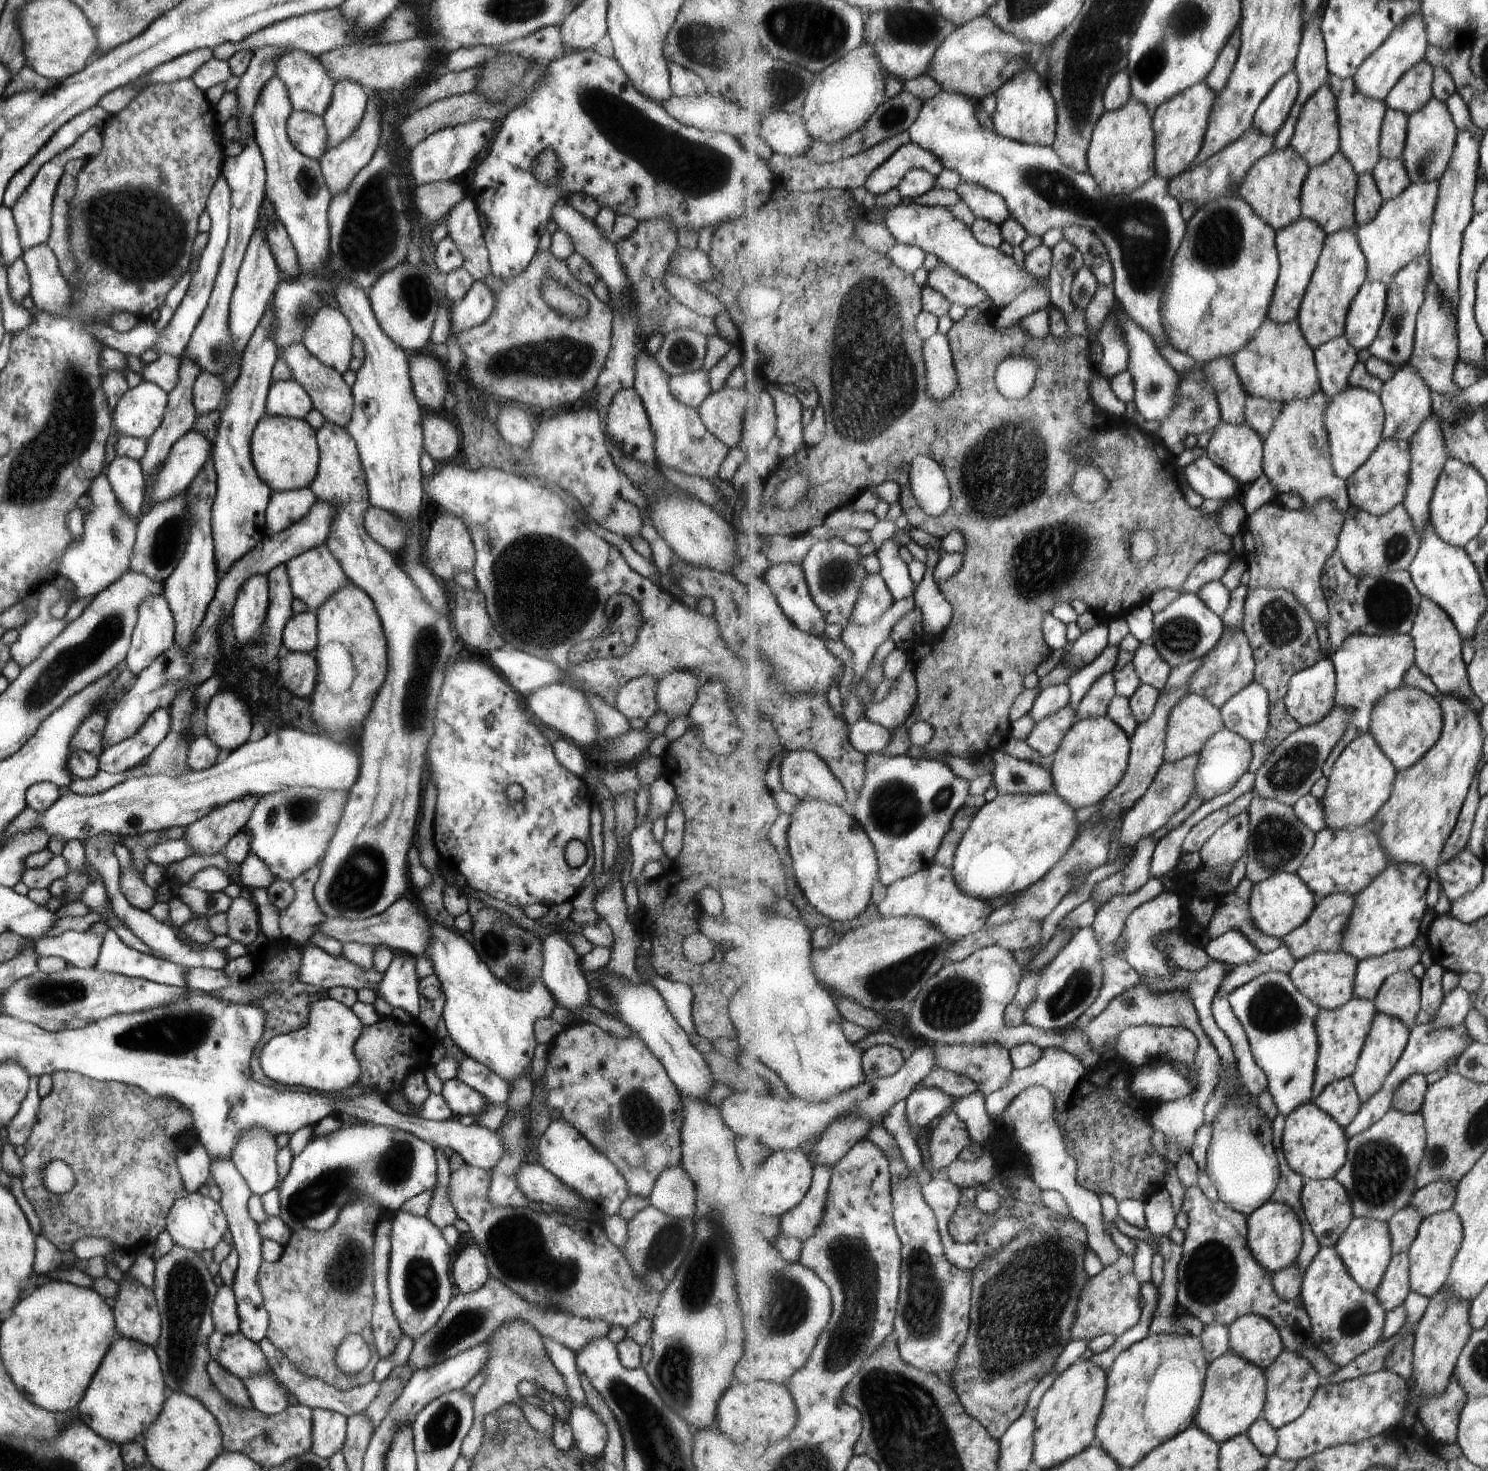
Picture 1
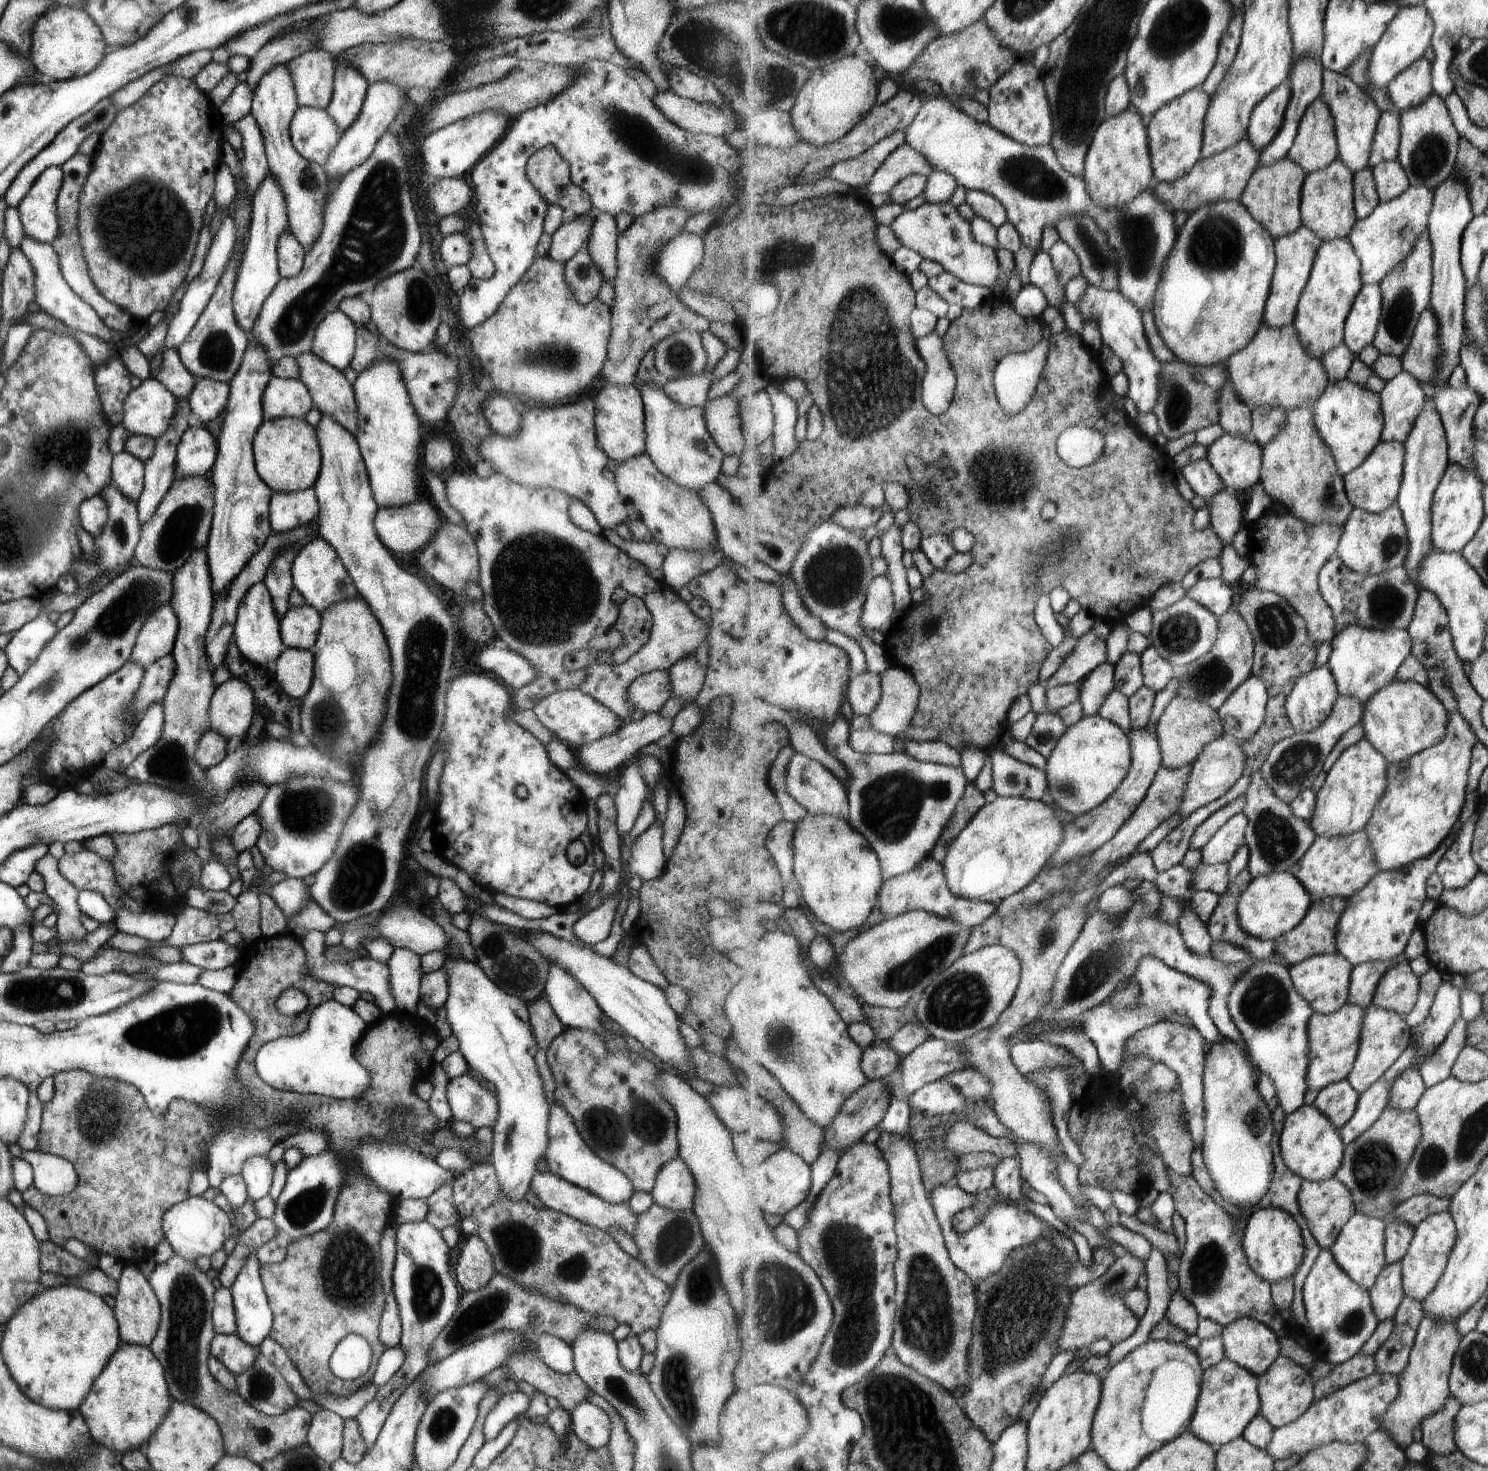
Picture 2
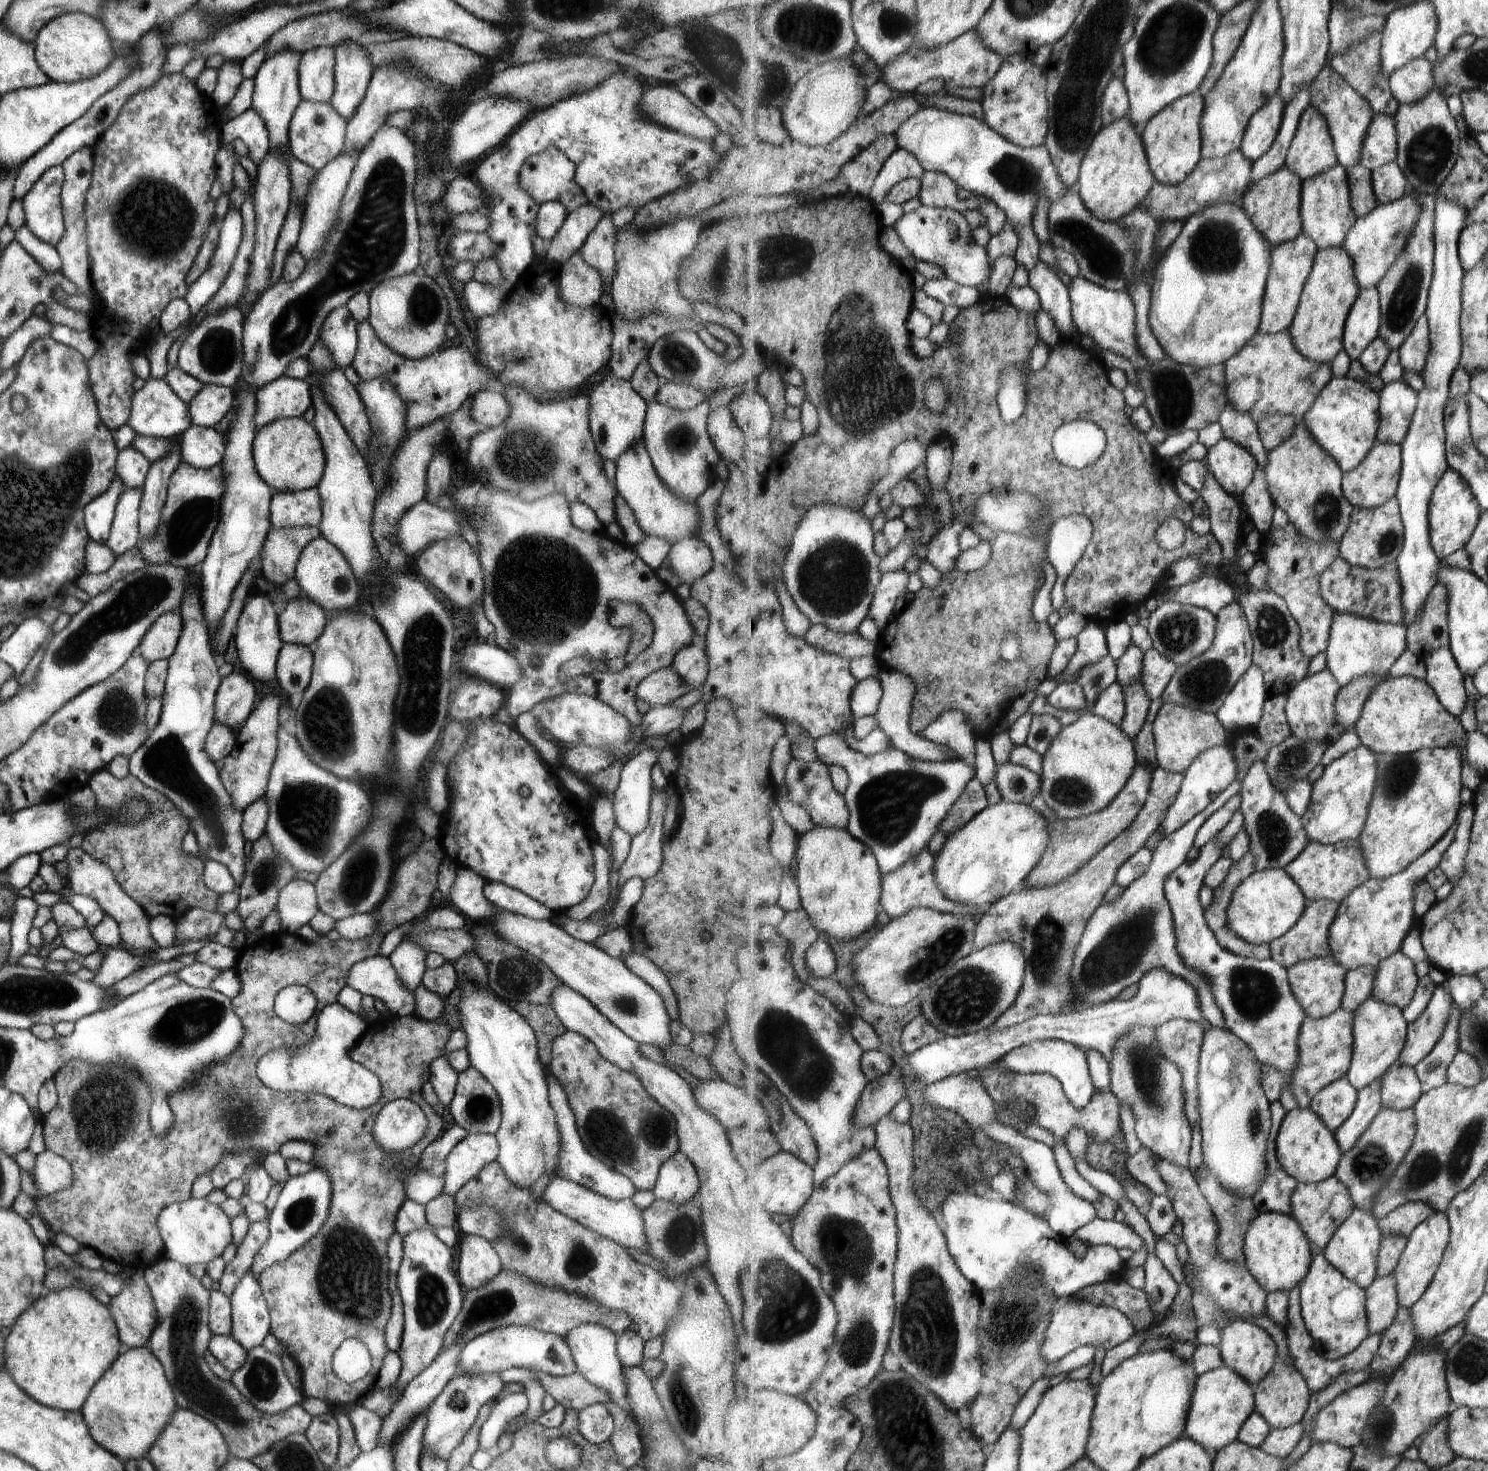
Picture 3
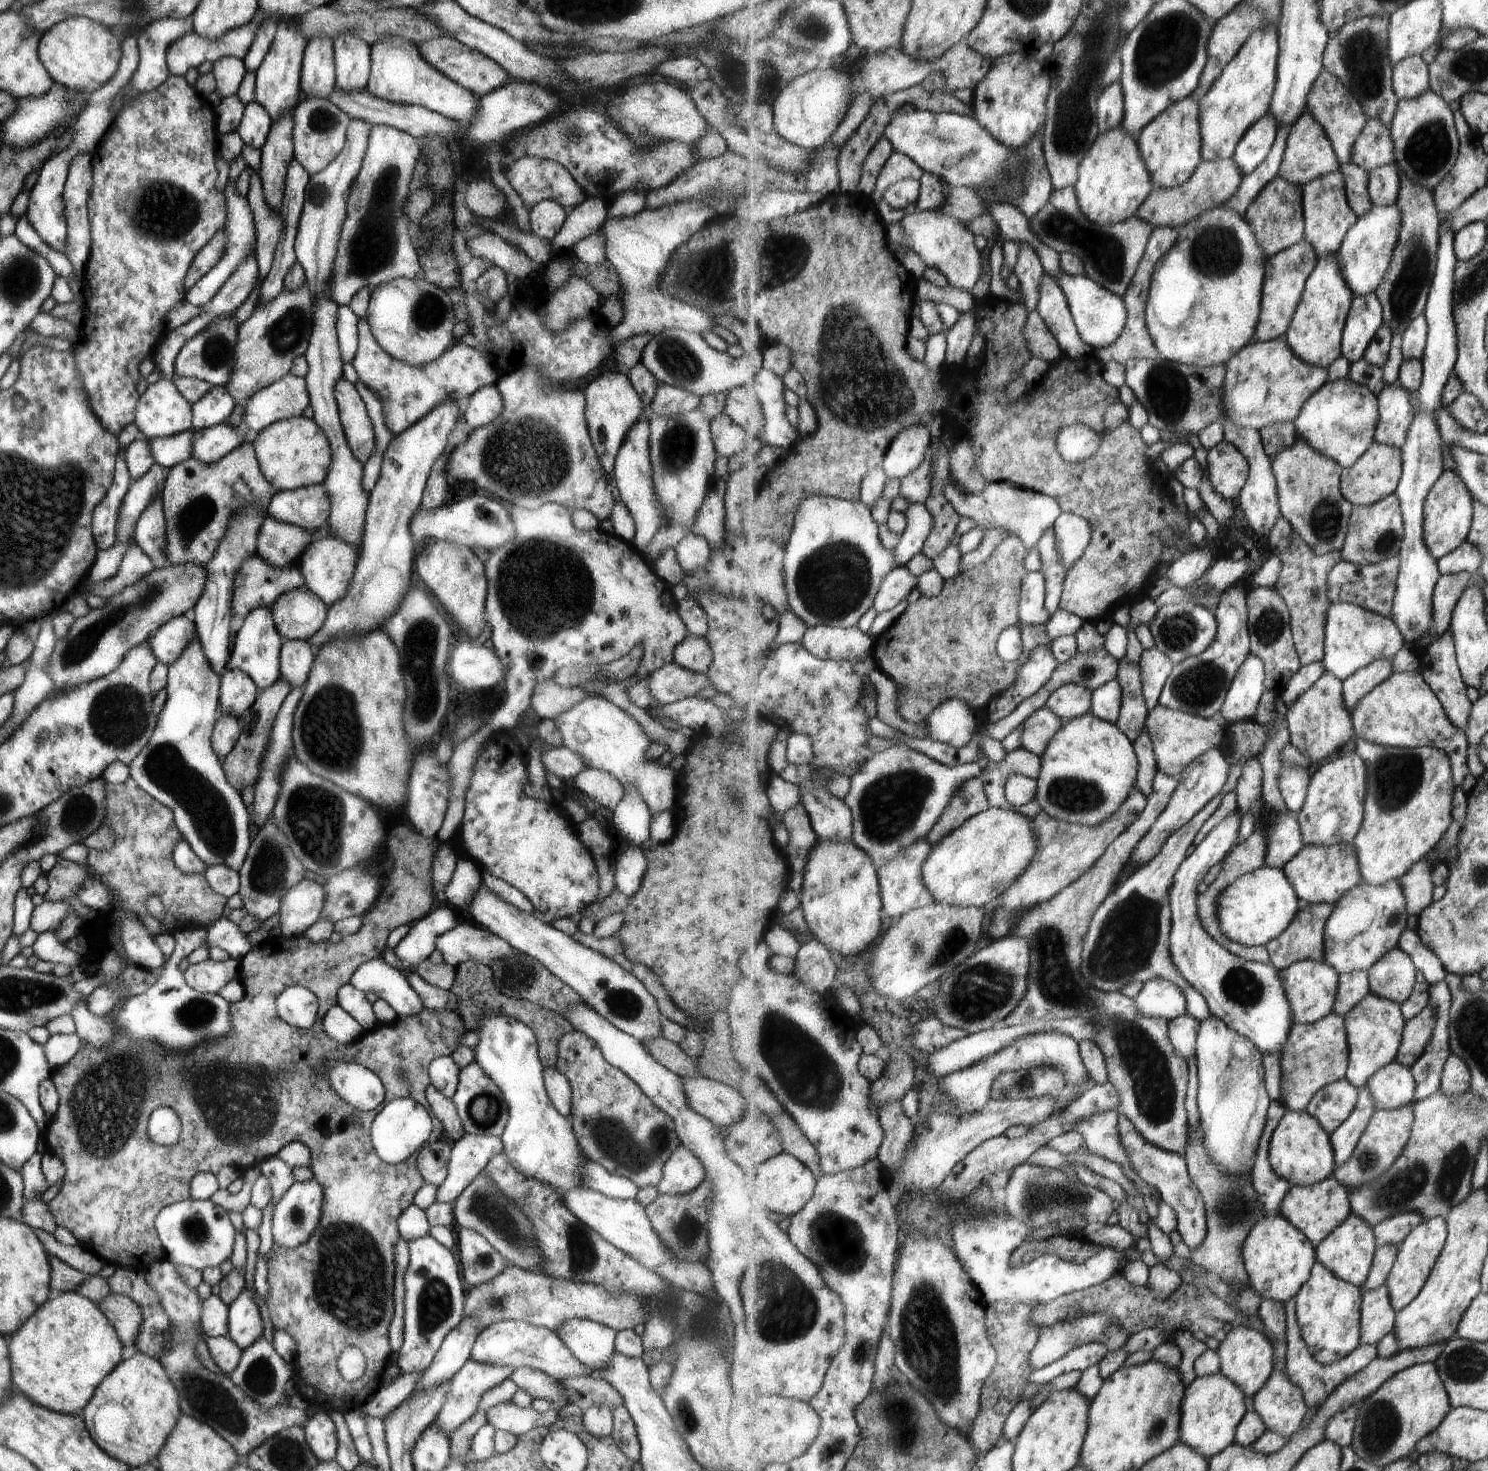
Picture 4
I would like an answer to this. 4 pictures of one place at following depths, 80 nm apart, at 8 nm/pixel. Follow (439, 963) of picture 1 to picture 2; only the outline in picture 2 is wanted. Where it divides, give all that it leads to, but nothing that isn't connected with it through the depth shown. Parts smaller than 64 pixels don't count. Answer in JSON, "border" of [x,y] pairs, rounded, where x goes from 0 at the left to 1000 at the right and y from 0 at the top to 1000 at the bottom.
{"border":[[[300,643],[296,646],[299,649],[296,657],[301,665],[300,693],[308,707],[308,714],[315,725],[328,734],[333,741],[335,757],[330,767],[329,790],[334,800],[334,810],[345,816],[350,816],[356,806],[360,793],[366,788],[368,777],[369,753],[358,721],[361,711],[355,690],[355,683],[358,680],[337,673],[320,654],[313,652],[306,646],[302,646]]]}

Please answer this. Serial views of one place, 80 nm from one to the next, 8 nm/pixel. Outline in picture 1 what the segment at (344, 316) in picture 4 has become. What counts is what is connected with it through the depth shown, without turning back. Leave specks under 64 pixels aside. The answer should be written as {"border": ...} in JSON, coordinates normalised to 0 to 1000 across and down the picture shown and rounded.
{"border":[[[220,207],[213,209],[210,216],[206,222],[202,233],[218,249],[226,252],[228,255],[234,251],[236,245],[236,236],[238,227],[234,218],[228,210],[222,209]]]}

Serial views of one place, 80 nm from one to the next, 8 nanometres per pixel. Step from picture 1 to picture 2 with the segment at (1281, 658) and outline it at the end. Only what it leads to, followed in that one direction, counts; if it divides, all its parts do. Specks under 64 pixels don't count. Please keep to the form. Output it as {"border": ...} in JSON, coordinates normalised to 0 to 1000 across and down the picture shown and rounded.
{"border":[[[843,398],[835,404],[832,415],[843,432],[844,441],[841,458],[852,466],[854,474],[866,474],[872,463],[884,454],[886,438],[882,436],[879,424],[863,405]]]}

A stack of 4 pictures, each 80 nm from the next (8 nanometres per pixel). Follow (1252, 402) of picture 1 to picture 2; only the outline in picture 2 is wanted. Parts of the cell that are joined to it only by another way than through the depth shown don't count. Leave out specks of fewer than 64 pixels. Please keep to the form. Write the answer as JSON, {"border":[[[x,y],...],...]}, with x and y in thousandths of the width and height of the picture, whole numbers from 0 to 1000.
{"border":[[[847,275],[841,279],[843,298],[848,305],[850,305],[864,291],[866,279],[853,275]]]}

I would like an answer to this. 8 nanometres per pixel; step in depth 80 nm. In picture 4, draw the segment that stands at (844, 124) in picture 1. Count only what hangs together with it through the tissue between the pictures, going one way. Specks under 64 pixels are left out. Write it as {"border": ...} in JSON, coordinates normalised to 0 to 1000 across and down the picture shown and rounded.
{"border":[[[555,44],[532,54],[520,68],[522,90],[534,99],[549,103],[556,99],[565,84],[569,80],[575,66],[573,65],[572,50]]]}

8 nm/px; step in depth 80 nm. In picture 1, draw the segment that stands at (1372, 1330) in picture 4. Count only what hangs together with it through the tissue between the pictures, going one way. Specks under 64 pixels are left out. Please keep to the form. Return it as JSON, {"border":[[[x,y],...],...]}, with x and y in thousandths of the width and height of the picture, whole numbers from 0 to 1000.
{"border":[[[946,851],[936,853],[930,870],[923,878],[931,893],[936,892],[943,887],[949,878],[947,857]]]}

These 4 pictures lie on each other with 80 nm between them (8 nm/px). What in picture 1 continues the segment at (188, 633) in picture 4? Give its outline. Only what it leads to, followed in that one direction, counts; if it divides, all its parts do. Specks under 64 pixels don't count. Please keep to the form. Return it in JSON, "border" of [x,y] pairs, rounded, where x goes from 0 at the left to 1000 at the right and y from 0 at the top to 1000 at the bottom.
{"border":[[[99,406],[94,409],[87,438],[83,449],[91,460],[116,437],[117,421],[111,406]]]}

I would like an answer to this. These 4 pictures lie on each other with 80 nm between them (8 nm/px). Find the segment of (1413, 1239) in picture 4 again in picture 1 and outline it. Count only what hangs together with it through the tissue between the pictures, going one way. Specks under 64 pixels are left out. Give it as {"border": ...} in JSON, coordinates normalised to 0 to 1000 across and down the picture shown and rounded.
{"border":[[[978,822],[966,825],[956,829],[952,842],[946,850],[948,854],[948,875],[950,879],[962,883],[973,871],[973,867],[984,841],[983,828]]]}

